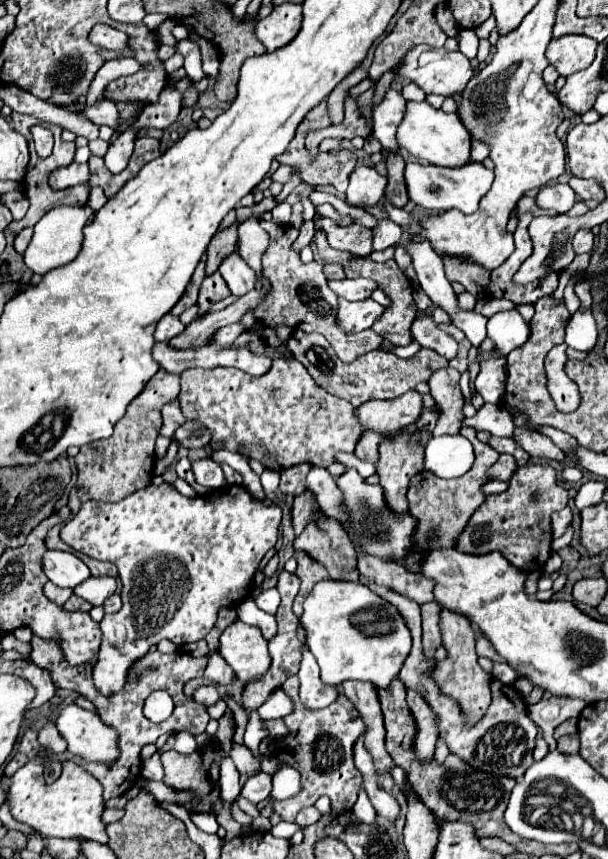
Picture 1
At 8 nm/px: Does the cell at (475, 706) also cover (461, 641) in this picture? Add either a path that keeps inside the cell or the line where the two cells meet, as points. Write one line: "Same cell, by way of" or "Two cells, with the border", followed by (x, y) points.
Same cell, by way of (469, 674)

